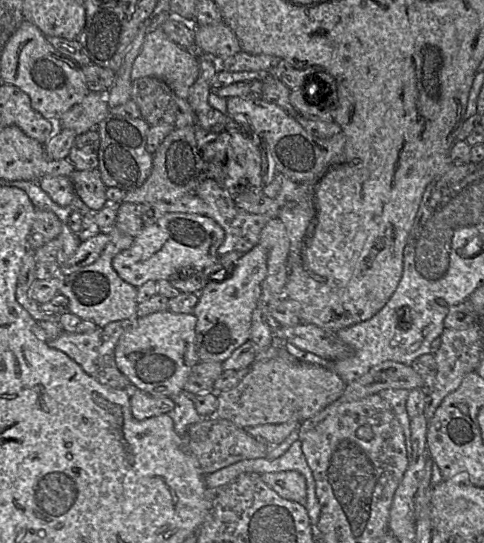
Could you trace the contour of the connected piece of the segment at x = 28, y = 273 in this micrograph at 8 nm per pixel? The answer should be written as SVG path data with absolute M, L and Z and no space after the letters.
M27 249L18 272L16 298L23 309L37 322L38 320L48 320L45 312L28 296L28 288L36 280L35 250Z

